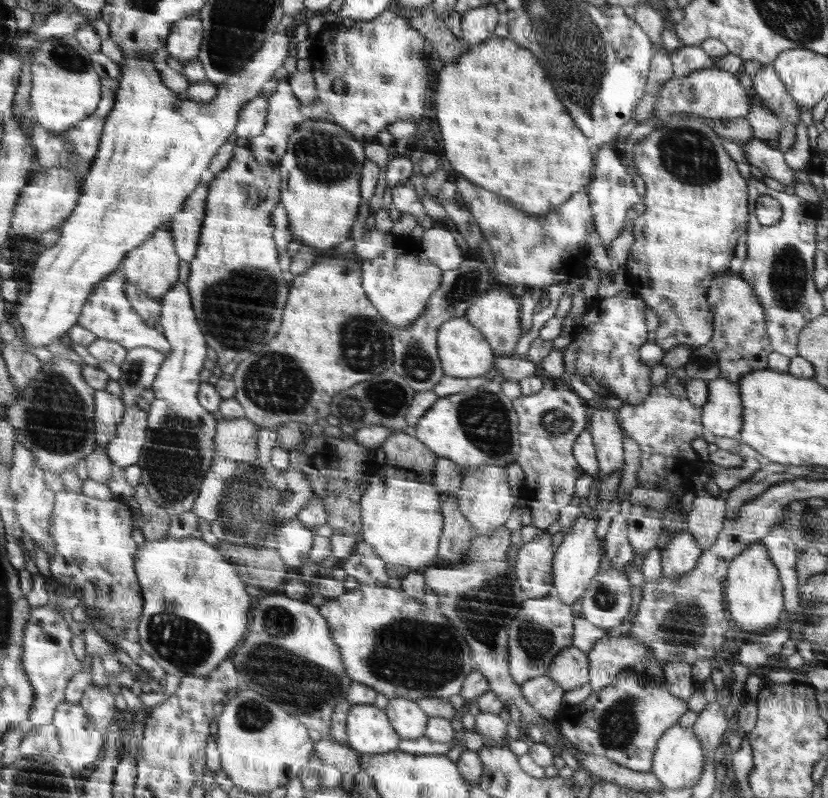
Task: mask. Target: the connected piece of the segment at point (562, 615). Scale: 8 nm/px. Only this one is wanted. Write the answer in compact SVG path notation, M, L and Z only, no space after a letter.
M554 593L544 597L531 598L523 604L520 616L516 616L511 626L511 674L515 684L522 685L527 680L550 672L550 662L555 660L560 652L572 647L574 634L574 616L567 604L564 604Z

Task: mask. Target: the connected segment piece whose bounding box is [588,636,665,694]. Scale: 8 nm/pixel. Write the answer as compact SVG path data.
M606 636L598 640L588 652L588 660L591 662L592 694L616 684L621 672L634 666L642 665L649 677L665 678L663 668L656 664L650 648L628 638Z

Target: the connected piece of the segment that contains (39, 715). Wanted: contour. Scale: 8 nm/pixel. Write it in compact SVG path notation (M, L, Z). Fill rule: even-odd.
M49 606L32 607L31 620L24 632L22 664L24 672L29 677L34 690L34 703L26 722L34 726L44 726L53 722L58 706L65 702L65 690L68 682L78 672L91 672L92 666L86 660L80 661L73 652L73 634L70 632L67 620Z

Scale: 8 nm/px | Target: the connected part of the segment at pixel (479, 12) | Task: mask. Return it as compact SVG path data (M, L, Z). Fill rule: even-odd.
M486 5L468 11L461 18L462 40L466 46L484 43L492 36L498 22L495 5Z

